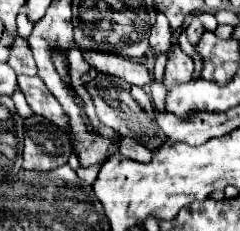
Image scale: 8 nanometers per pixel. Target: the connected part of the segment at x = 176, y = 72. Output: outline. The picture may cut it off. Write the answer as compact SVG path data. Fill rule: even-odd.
M172 44L172 50L168 54L166 62L166 74L164 74L164 86L172 88L182 82L190 82L194 72L194 62L190 56L186 56L178 44Z

